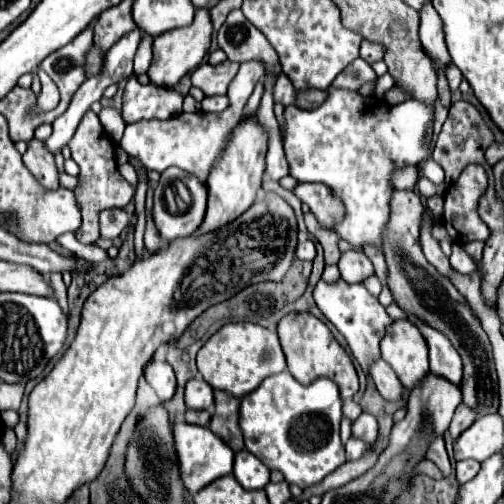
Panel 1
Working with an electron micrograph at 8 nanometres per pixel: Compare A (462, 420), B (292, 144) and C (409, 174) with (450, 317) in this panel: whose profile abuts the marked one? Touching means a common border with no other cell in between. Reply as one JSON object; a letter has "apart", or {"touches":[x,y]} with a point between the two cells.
{"A":{"touches":[470,409]},"B":{"touches":[388,220]},"C":{"touches":[403,190]}}

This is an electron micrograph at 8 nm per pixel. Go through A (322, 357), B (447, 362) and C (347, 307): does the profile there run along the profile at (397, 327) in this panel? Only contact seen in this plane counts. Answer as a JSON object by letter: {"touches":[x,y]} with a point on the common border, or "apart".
{"A":"apart","B":{"touches":[425,340]},"C":{"touches":[382,339]}}

